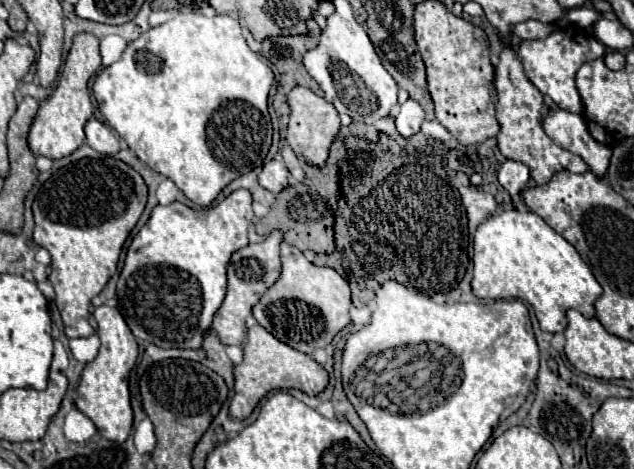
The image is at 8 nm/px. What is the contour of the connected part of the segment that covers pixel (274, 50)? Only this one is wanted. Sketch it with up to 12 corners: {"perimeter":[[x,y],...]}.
{"perimeter":[[307,21],[307,35],[271,37],[261,55],[281,73],[273,107],[287,115],[287,93],[297,85],[323,95],[303,65],[321,29]]}

